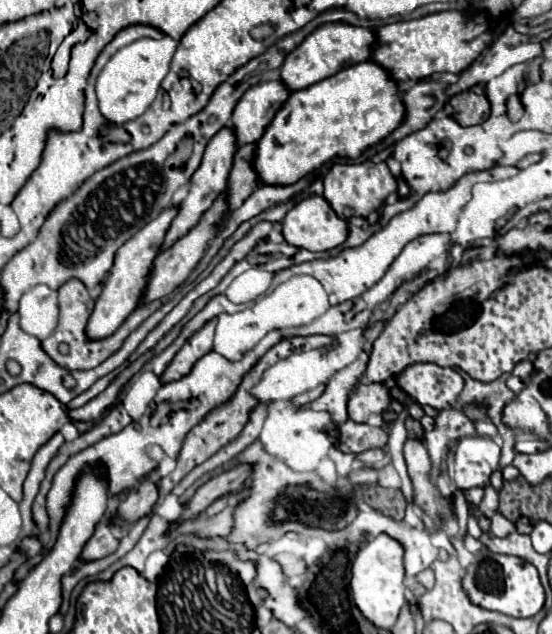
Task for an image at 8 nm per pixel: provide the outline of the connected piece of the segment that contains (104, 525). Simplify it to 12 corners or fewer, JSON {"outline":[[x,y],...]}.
{"outline":[[110,520],[86,542],[80,562],[106,558],[118,548]]}

